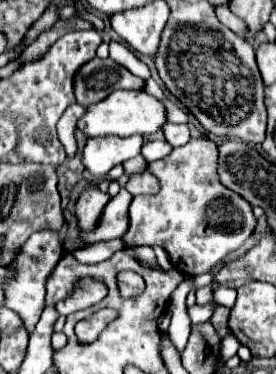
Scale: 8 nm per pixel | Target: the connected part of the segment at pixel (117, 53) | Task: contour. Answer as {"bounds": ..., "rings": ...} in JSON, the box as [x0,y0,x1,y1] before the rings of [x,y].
{"bounds":[109,40,151,80],"rings":[[[111,40],[111,42],[109,42],[109,56],[111,56],[117,64],[123,64],[125,68],[129,68],[135,76],[139,76],[139,78],[143,78],[143,80],[149,80],[149,78],[151,78],[151,72],[149,72],[149,68],[147,68],[147,64],[143,64],[125,44]]]}

